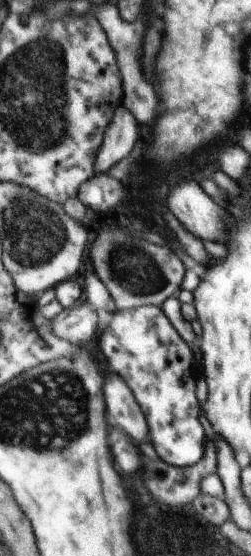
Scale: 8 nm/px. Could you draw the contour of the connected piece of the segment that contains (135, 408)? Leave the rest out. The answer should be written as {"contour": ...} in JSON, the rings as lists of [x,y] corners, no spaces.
{"contour":[[[104,363],[104,366],[107,385],[103,385],[103,397],[105,397],[107,413],[115,419],[115,425],[127,431],[135,441],[139,441],[139,444],[151,443],[145,415],[133,392],[107,363]]]}

